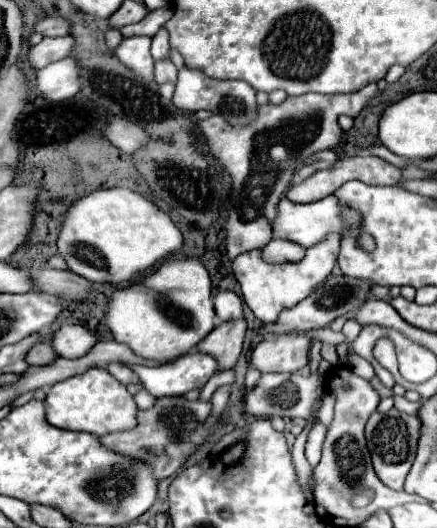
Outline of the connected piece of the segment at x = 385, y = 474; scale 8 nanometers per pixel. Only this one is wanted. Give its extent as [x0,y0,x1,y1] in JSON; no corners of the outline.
[366,407,420,491]

